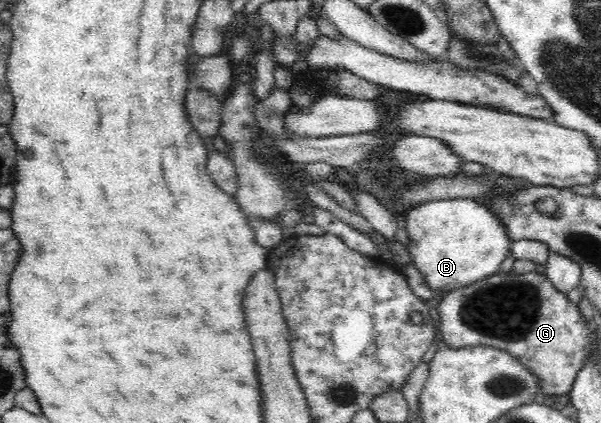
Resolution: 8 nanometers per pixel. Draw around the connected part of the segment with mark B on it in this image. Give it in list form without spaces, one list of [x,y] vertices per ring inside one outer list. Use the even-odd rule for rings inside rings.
[[[472,198],[432,200],[412,207],[406,223],[401,238],[412,256],[412,264],[424,276],[428,287],[436,292],[436,301],[439,292],[458,290],[462,286],[473,285],[476,281],[482,281],[498,273],[511,249],[512,241],[508,237],[504,224],[486,203]]]

